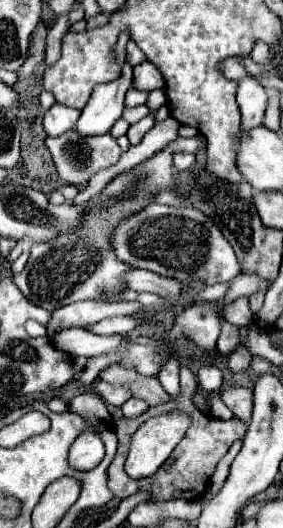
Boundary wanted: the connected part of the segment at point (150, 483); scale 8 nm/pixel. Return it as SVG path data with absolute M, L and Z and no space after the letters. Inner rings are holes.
M180 367L180 395L178 397L174 397L168 403L162 403L158 407L150 407L146 413L142 413L136 419L113 418L114 430L118 438L118 447L114 461L108 467L108 487L114 493L114 497L128 497L128 495L132 495L136 491L150 491L152 497L154 497L154 501L180 499L180 497L202 497L204 495L206 483L214 475L218 461L228 453L230 445L236 439L244 437L248 425L244 421L236 419L236 417L228 419L228 421L222 421L222 419L208 417L208 415L200 413L198 407L192 401L196 389L198 389L196 375L188 367ZM172 409L182 409L182 411L186 411L192 417L192 425L190 425L188 433L184 435L184 441L172 451L172 455L166 459L164 467L160 467L160 471L156 471L152 477L144 477L144 479L132 479L132 477L128 477L126 471L124 471L124 463L128 455L131 436L144 421L157 416L158 413L172 411Z

